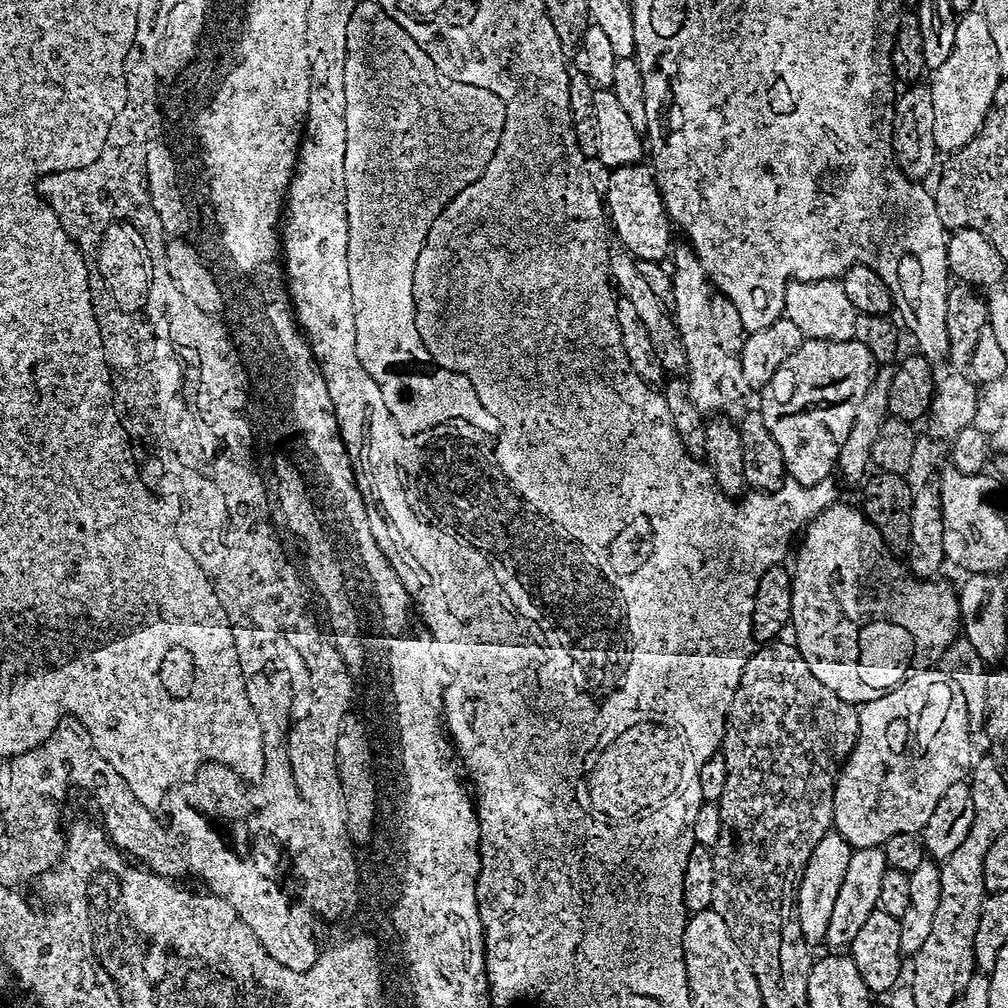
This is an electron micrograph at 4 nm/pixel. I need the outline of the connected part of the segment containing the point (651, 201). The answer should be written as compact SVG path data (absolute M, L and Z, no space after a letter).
M641 162L613 168L607 173L606 209L614 236L637 260L663 261L673 247L674 225L664 205L656 170L651 163Z

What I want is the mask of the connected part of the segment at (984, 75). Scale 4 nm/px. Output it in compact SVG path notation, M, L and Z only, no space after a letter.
M969 10L958 19L958 35L954 38L954 51L945 64L931 73L930 87L934 98L934 142L941 153L957 152L980 132L992 99L1002 79L998 62L998 46L990 35L990 22L983 11Z

